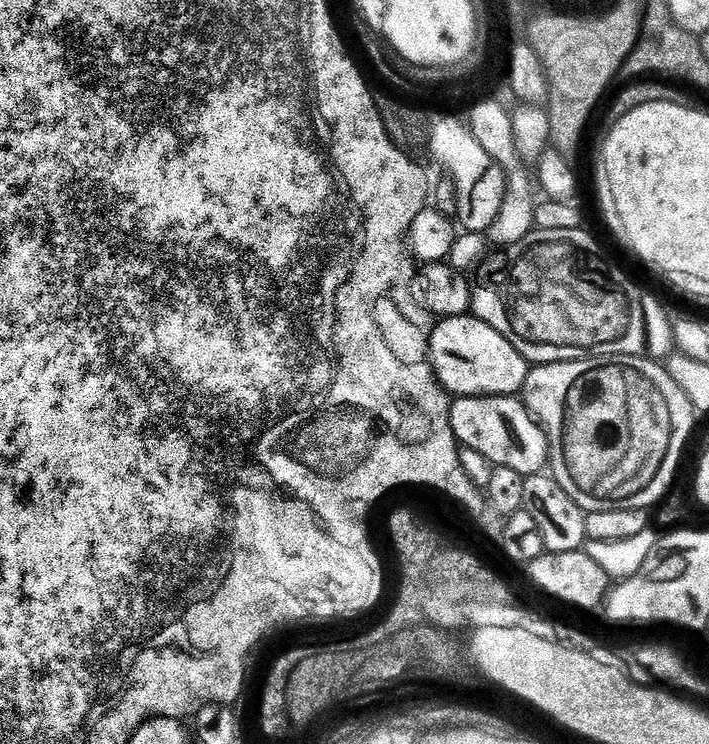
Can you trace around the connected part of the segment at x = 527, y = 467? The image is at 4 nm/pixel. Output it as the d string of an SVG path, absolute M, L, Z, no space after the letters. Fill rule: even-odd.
M519 395L461 396L452 400L450 426L465 449L485 456L495 467L508 467L525 478L539 476L549 467L548 439Z

